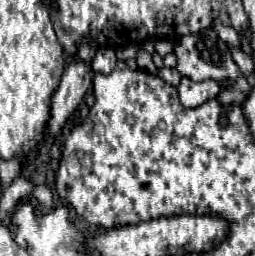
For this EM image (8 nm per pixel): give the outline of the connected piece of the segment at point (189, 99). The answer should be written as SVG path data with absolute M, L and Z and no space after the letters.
M182 78L180 86L178 86L178 94L180 94L180 102L186 108L196 108L200 104L204 104L206 100L214 98L220 92L218 82L206 80L206 82L192 82L190 78Z

